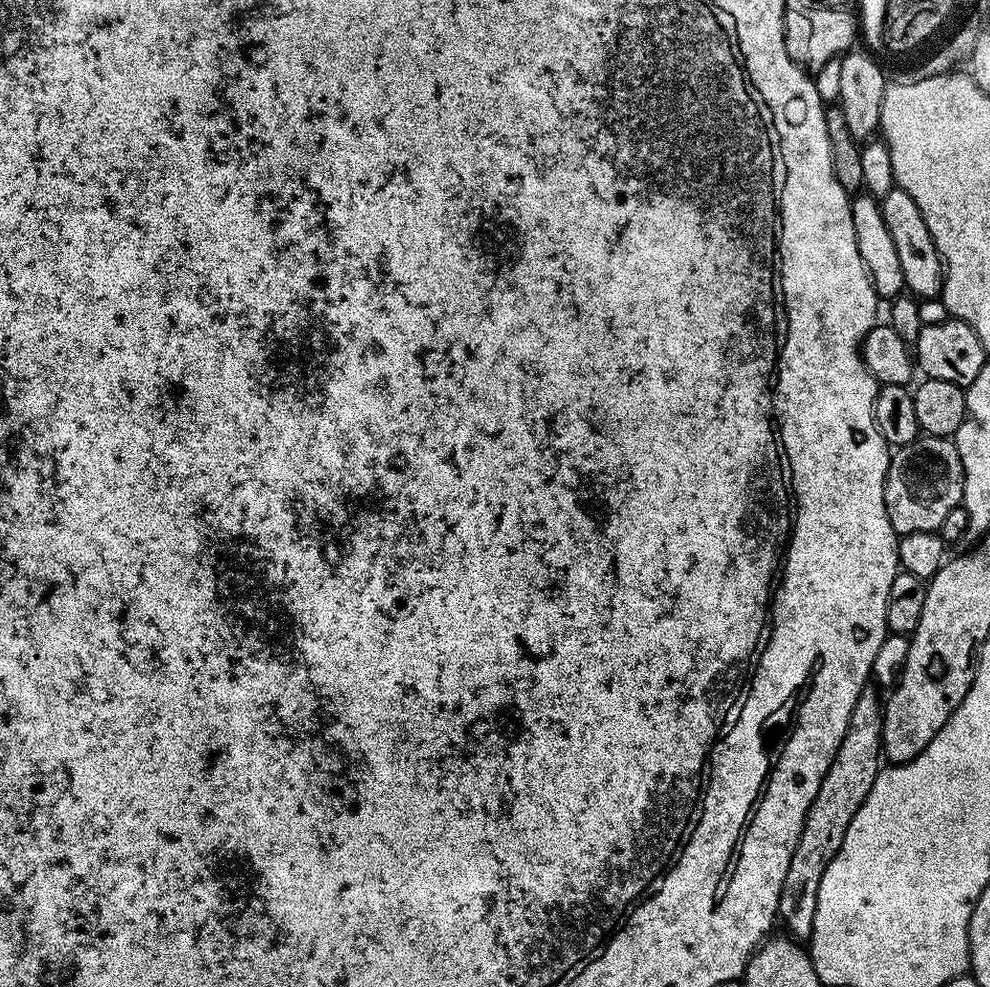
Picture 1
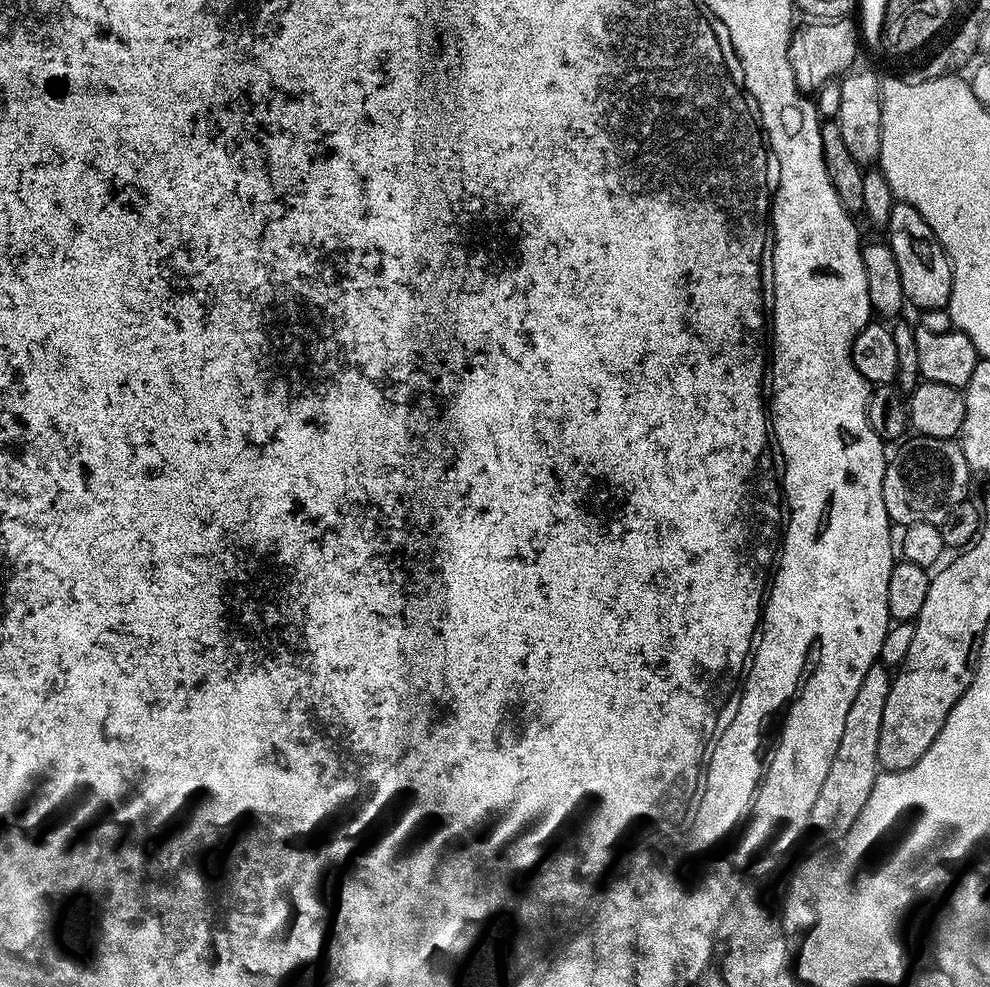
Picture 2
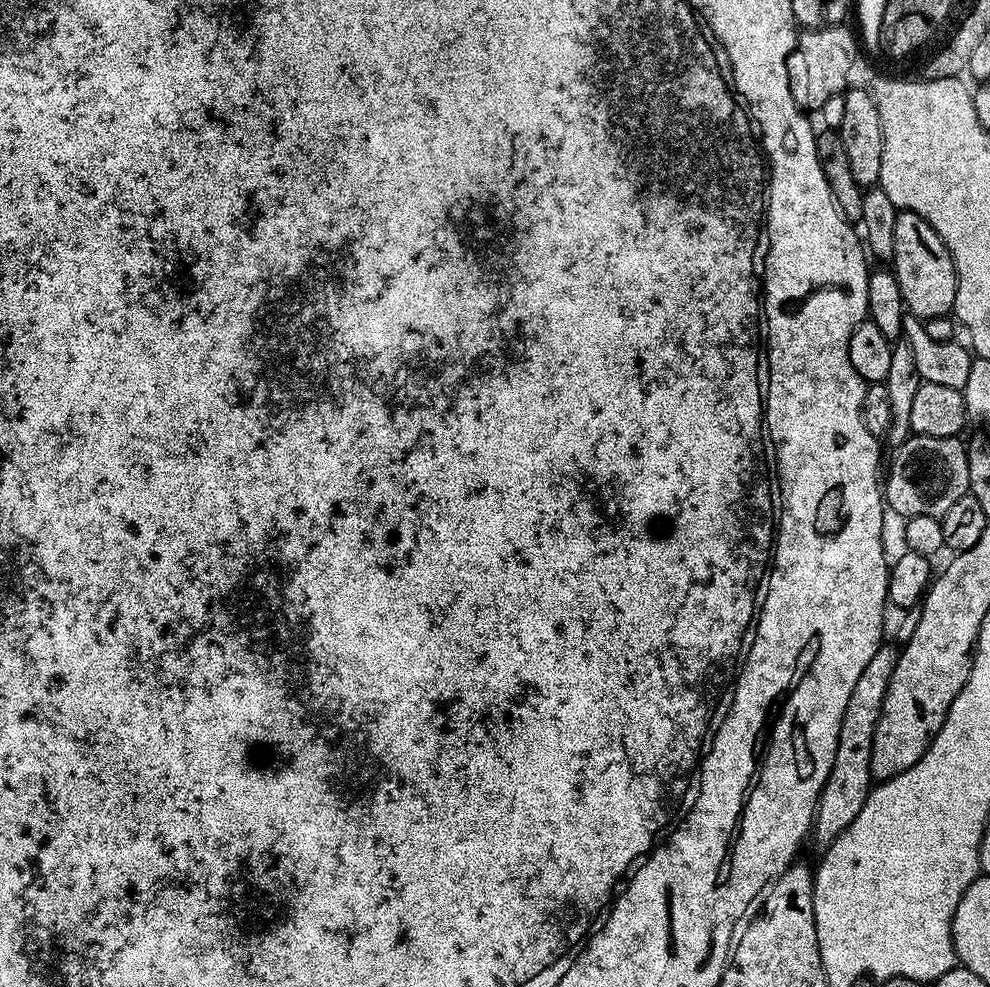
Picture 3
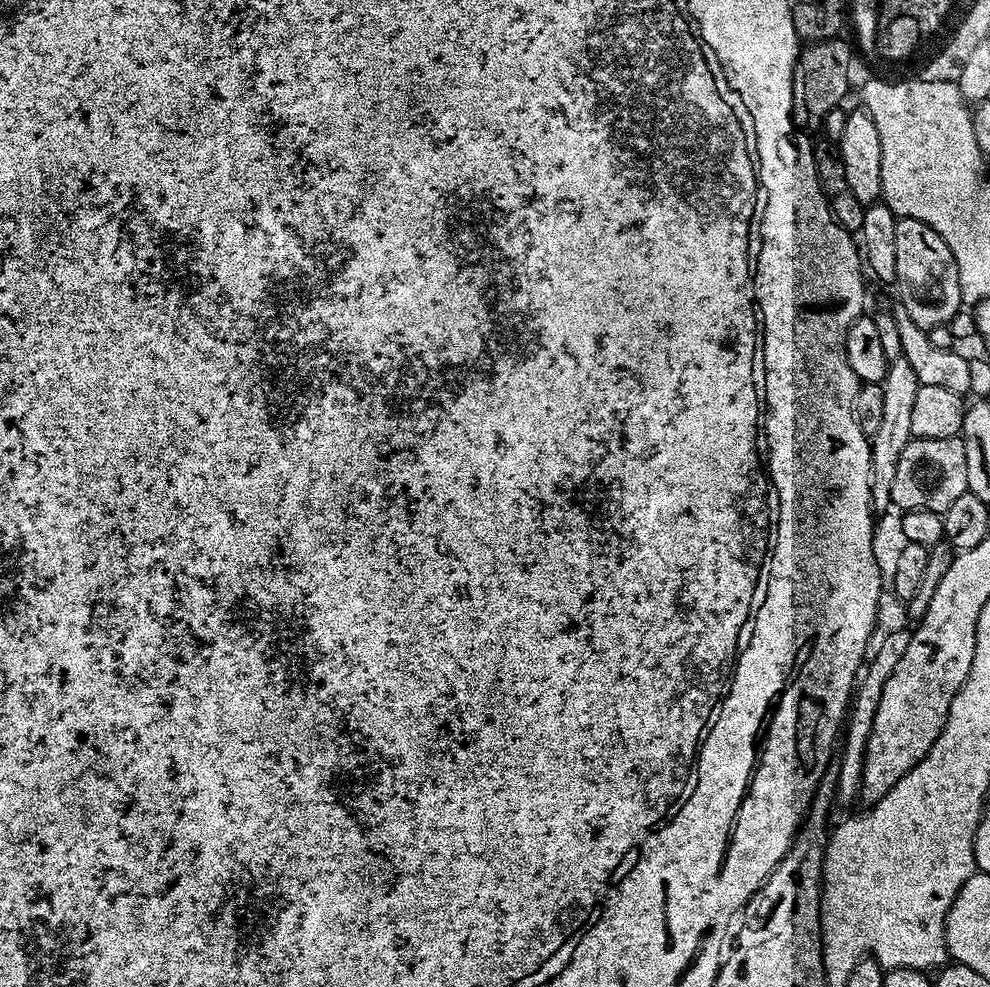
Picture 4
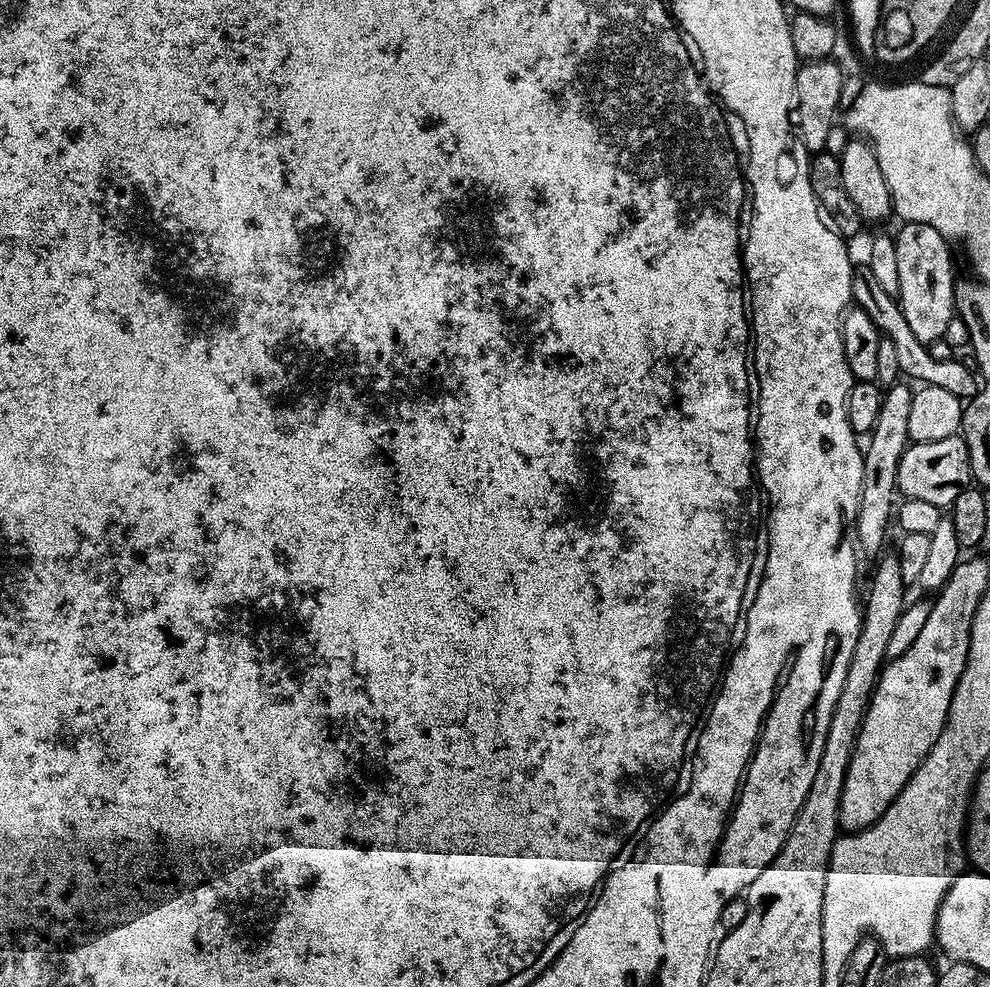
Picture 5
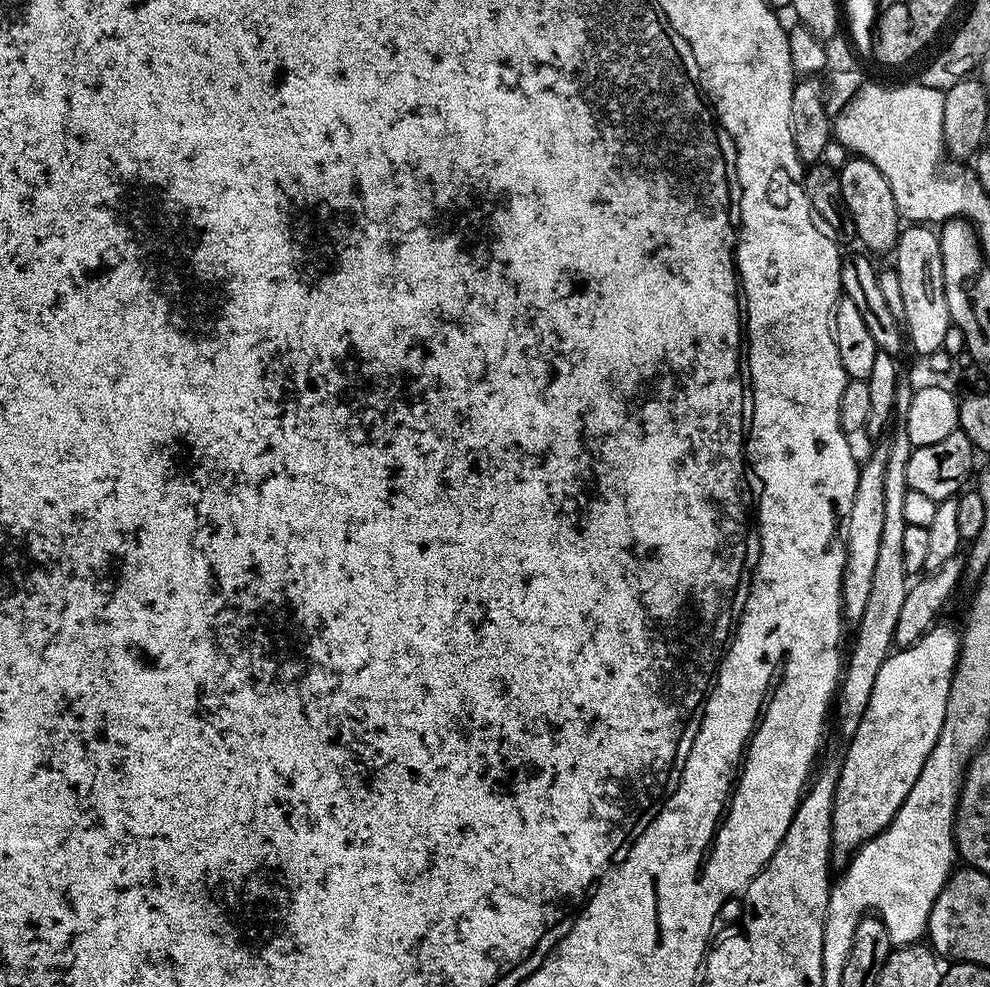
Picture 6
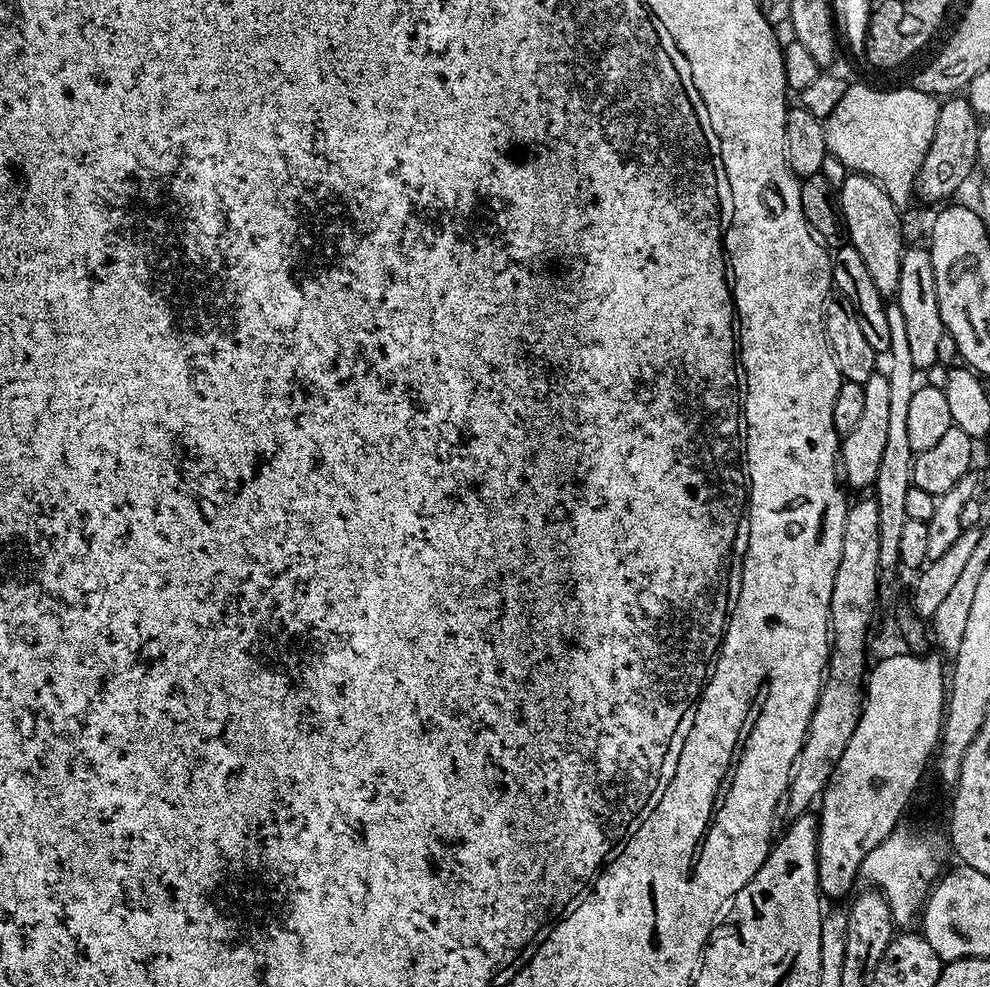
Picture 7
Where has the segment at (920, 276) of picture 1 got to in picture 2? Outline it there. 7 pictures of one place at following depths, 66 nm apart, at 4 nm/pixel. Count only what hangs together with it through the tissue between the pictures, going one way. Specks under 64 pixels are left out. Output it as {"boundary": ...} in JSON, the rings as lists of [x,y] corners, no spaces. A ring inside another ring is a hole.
{"boundary":[[[893,203],[886,235],[886,242],[892,247],[894,262],[898,262],[905,301],[911,307],[913,304],[916,310],[947,308],[952,289],[952,261],[938,242],[934,230],[930,230],[926,218],[922,218],[914,206]]]}

